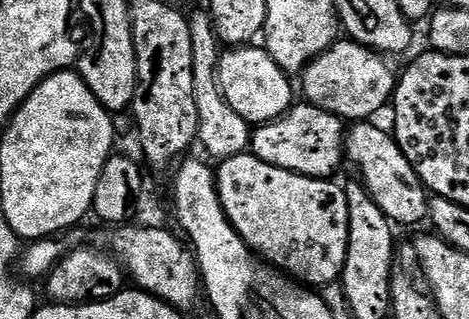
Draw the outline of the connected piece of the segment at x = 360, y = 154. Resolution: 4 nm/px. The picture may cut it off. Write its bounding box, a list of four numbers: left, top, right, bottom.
[345,121,430,223]

